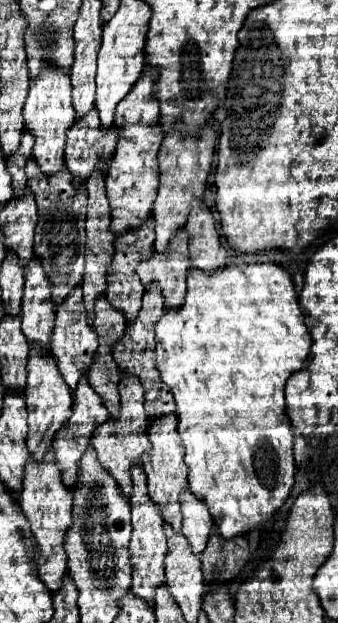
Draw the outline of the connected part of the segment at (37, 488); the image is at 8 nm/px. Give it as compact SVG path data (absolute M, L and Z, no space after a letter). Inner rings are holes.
M53 449L45 453L43 463L35 463L33 459L27 461L19 505L21 505L23 515L31 523L31 535L35 537L35 541L39 545L37 553L33 553L33 561L37 565L39 579L53 593L53 591L57 591L57 587L61 587L61 579L65 577L65 571L67 571L67 555L65 555L63 543L65 543L65 531L69 531L69 527L73 525L73 517L71 517L73 493L61 481L61 473L57 469Z

